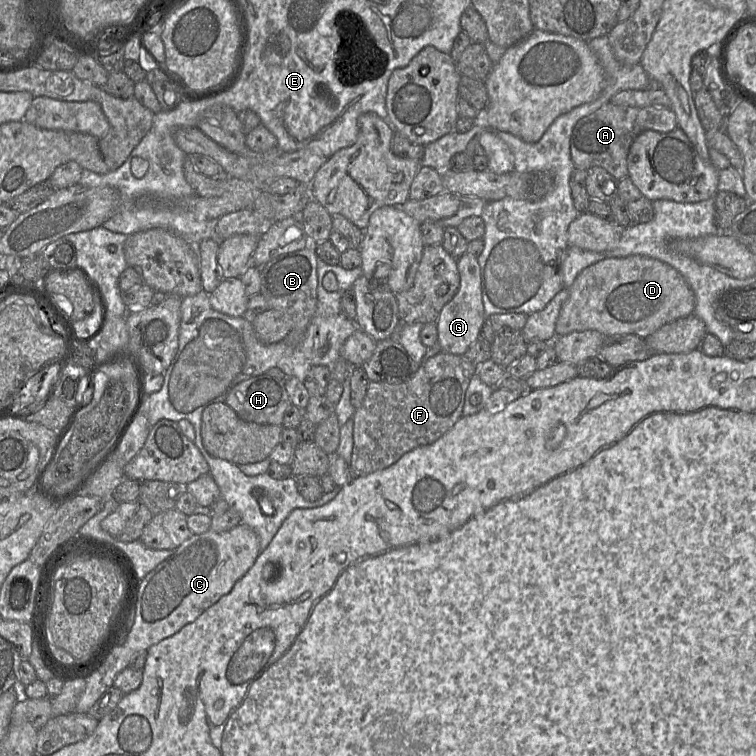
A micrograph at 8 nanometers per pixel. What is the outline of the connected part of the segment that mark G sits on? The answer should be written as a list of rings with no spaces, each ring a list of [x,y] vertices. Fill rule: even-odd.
[[[465,253],[457,259],[457,267],[460,275],[459,289],[455,296],[442,308],[436,325],[441,353],[463,356],[468,348],[479,339],[479,332],[487,317],[482,300],[478,258]]]

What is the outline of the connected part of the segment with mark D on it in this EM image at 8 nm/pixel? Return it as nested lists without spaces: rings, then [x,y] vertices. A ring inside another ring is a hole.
[[[629,255],[626,257],[612,257],[606,258],[599,262],[596,262],[593,265],[590,265],[584,268],[576,277],[573,284],[568,288],[569,296],[567,300],[563,303],[557,322],[556,322],[556,335],[563,336],[570,334],[571,332],[575,331],[586,331],[586,330],[596,330],[603,334],[605,337],[607,336],[614,336],[614,335],[628,335],[633,334],[637,335],[641,338],[645,338],[648,335],[652,334],[663,325],[673,322],[679,318],[688,316],[694,312],[695,308],[695,294],[684,279],[684,277],[672,266],[648,257],[644,255]]]

